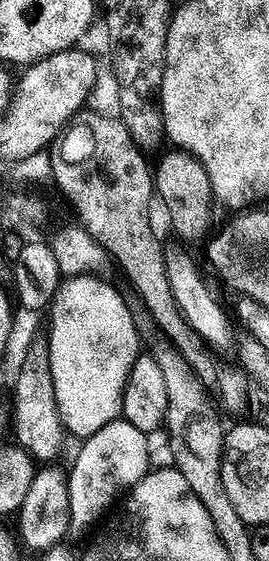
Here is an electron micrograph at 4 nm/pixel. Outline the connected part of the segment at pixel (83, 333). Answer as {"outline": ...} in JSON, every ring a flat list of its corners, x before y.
{"outline":[[88,274,86,276,69,276,60,283,59,290,55,294,55,299,49,305,49,313,51,312,51,333,45,336,49,346,49,366,53,374,53,390,57,394,57,406,59,413,63,419,64,429,68,433,71,432,78,438,86,438,94,434,95,431,101,429,106,423,120,419,123,410,123,391,125,390,125,382,129,378,129,370,133,370,133,362,141,354,139,348,139,332,135,329,135,316,131,313,131,308,127,305,127,300,110,284,104,277,99,274]]}

